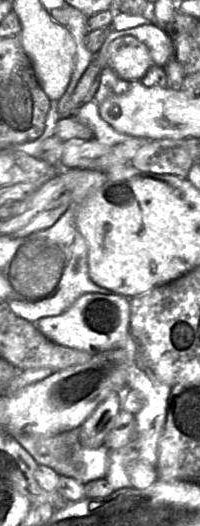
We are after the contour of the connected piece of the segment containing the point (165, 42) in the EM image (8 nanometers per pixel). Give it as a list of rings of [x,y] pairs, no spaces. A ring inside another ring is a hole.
[[[151,23],[126,30],[113,29],[95,54],[99,56],[105,67],[108,67],[109,45],[112,41],[122,36],[133,36],[145,43],[150,50],[154,63],[160,67],[164,67],[172,57],[175,57],[173,39],[163,27]]]

